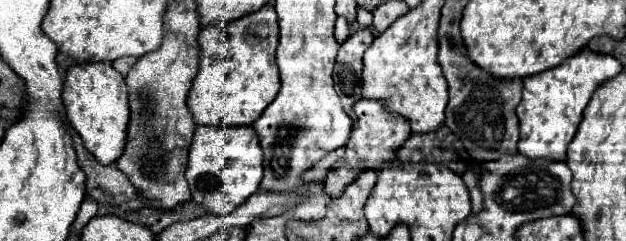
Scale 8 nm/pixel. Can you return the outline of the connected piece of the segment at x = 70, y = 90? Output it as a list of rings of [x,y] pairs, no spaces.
[[[105,61],[73,65],[69,67],[65,77],[63,103],[69,123],[81,135],[83,145],[89,149],[89,153],[93,153],[93,157],[103,165],[111,165],[113,161],[117,161],[125,147],[125,131],[129,121],[127,85],[123,75]]]

